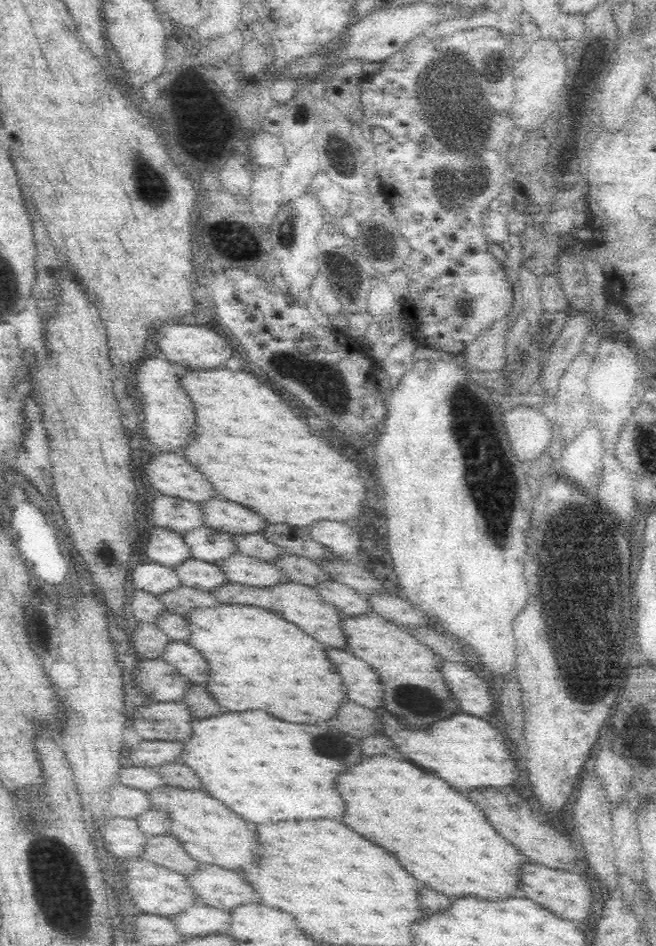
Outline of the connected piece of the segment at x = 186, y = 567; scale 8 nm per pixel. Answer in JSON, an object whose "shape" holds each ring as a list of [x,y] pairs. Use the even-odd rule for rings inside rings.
{"shape":[[[201,559],[186,561],[175,568],[185,586],[214,592],[216,589],[231,585],[233,580],[217,563],[206,562]]]}

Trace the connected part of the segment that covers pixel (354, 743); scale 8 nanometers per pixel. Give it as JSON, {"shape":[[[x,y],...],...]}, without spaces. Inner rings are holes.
{"shape":[[[230,712],[230,716],[226,714],[216,720],[214,717],[198,718],[193,727],[193,737],[184,742],[183,762],[202,777],[209,794],[224,800],[240,816],[264,824],[318,818],[344,820],[348,808],[346,800],[338,792],[336,778],[366,758],[362,752],[361,739],[338,732],[334,726],[326,726],[322,736],[322,728],[318,726],[286,724],[266,712]]]}

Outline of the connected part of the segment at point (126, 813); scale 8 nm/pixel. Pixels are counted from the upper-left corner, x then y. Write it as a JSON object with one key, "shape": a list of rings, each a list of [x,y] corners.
{"shape":[[[122,784],[113,788],[111,807],[122,817],[137,819],[154,804],[149,792]]]}

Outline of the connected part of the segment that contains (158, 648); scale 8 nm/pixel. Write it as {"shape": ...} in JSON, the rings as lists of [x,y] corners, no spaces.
{"shape":[[[136,622],[130,638],[131,645],[135,645],[133,651],[137,653],[139,659],[162,659],[170,644],[174,642],[173,638],[156,623]]]}

